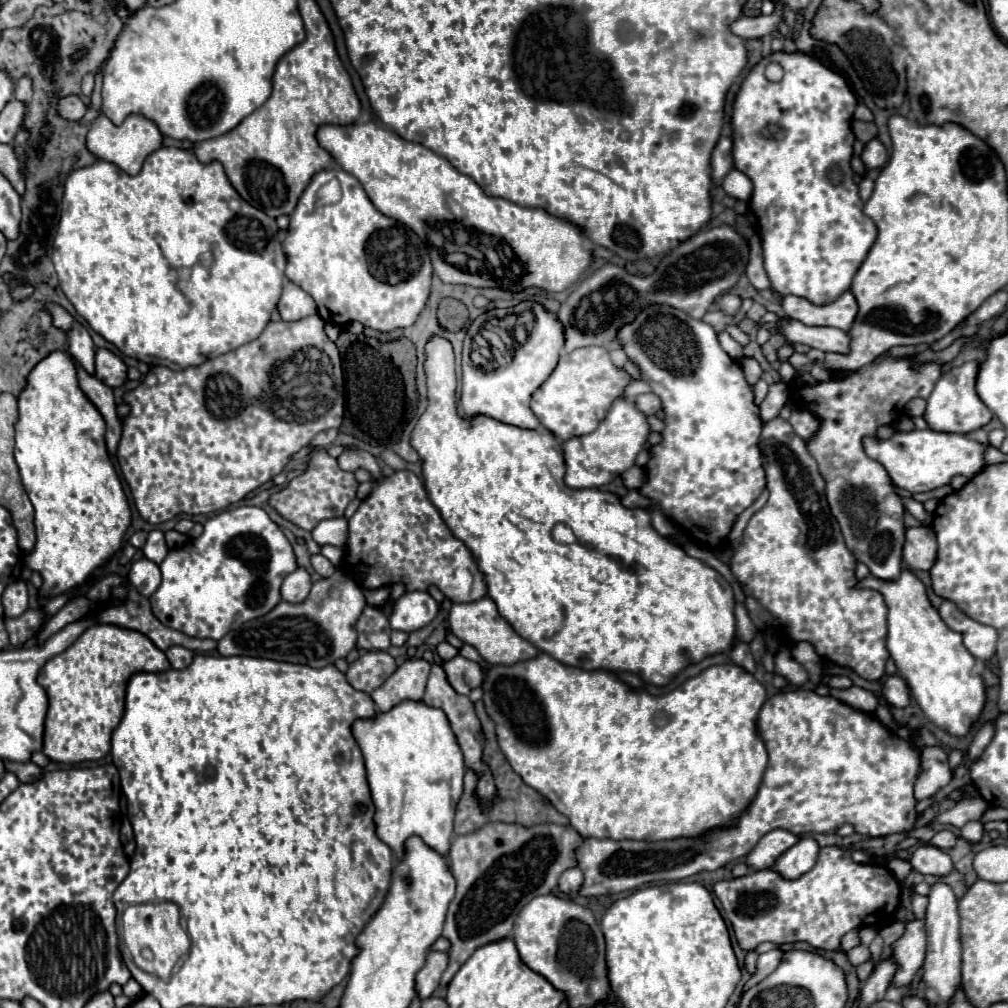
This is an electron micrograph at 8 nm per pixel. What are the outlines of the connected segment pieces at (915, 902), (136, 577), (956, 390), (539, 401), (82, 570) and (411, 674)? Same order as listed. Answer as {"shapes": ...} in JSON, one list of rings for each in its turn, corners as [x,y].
{"shapes":[[[[918,894],[912,895],[912,910],[917,919],[925,917],[925,911],[928,905],[928,898]]],[[[141,558],[131,566],[131,572],[127,578],[143,596],[151,596],[161,584],[161,570],[155,562]]],[[[971,360],[971,362],[965,362],[963,366],[951,368],[949,372],[945,372],[939,378],[937,386],[933,388],[931,396],[927,398],[927,410],[925,410],[925,420],[931,430],[969,434],[969,432],[979,430],[991,422],[991,418],[993,418],[991,410],[977,398],[977,392],[975,392],[979,368],[981,368],[981,362]]],[[[603,346],[579,348],[573,350],[571,354],[561,354],[557,368],[533,392],[531,410],[551,434],[555,434],[561,442],[567,442],[569,438],[593,432],[605,418],[611,404],[617,398],[623,398],[625,386],[631,382],[633,378],[623,368],[611,362],[607,348]]],[[[67,350],[49,352],[49,356],[35,364],[27,376],[27,386],[19,394],[15,462],[35,508],[36,543],[25,562],[31,570],[37,570],[43,576],[41,594],[47,598],[59,596],[65,590],[85,582],[95,568],[105,564],[119,550],[123,534],[131,524],[129,502],[107,454],[103,416],[79,388],[77,368]]],[[[407,660],[403,662],[387,682],[371,694],[373,702],[381,712],[389,712],[393,706],[423,698],[431,664],[426,660]]]]}

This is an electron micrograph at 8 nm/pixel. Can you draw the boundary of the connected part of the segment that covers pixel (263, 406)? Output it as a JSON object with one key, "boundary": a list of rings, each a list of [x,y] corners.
{"boundary":[[[307,316],[297,322],[269,322],[257,340],[243,344],[241,348],[237,348],[225,356],[221,354],[213,360],[207,360],[201,366],[189,366],[189,368],[177,370],[177,372],[169,370],[165,366],[153,366],[149,370],[147,378],[135,390],[125,394],[125,402],[131,406],[131,412],[123,422],[123,438],[117,448],[117,462],[121,466],[125,482],[131,488],[135,506],[137,506],[139,514],[143,516],[143,520],[147,520],[149,524],[161,524],[161,522],[175,518],[177,514],[193,516],[193,514],[209,514],[209,512],[223,510],[223,508],[239,502],[241,498],[245,498],[257,486],[269,482],[275,474],[279,474],[285,468],[285,464],[291,460],[291,456],[297,454],[303,446],[307,446],[315,438],[315,434],[341,426],[343,402],[345,402],[341,356],[339,356],[337,346],[327,338],[323,326],[325,326],[325,322],[319,316]]]}

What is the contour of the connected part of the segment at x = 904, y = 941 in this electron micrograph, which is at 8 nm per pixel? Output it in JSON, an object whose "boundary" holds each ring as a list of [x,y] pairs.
{"boundary":[[[925,920],[905,922],[905,934],[893,946],[893,958],[899,964],[899,970],[893,978],[893,986],[911,984],[915,972],[921,968],[925,960],[925,948],[927,948]]]}

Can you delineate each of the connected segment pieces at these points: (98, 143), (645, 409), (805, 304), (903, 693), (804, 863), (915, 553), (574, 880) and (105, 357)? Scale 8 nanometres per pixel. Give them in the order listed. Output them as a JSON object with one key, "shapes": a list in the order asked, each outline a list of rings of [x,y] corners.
{"shapes":[[[[99,114],[95,118],[95,122],[89,128],[87,134],[87,148],[101,160],[107,162],[115,162],[121,170],[125,170],[127,174],[137,174],[143,166],[143,160],[153,154],[155,150],[159,150],[163,146],[163,134],[157,128],[157,124],[141,114],[131,114],[125,118],[125,122],[121,126],[115,126],[107,116]]],[[[641,394],[637,396],[635,400],[635,406],[639,412],[643,412],[645,416],[651,416],[651,414],[657,414],[657,410],[661,410],[661,402],[655,394]]],[[[843,292],[837,300],[821,306],[801,296],[785,296],[781,306],[785,316],[795,318],[807,326],[833,326],[841,330],[849,330],[857,314],[857,302],[851,292]]],[[[889,676],[885,678],[883,682],[883,694],[885,694],[885,700],[895,706],[895,708],[905,708],[909,704],[909,690],[907,690],[907,684],[901,676]]],[[[801,838],[795,846],[785,850],[771,870],[775,870],[779,876],[787,880],[795,880],[809,872],[819,856],[819,846],[813,838]]],[[[907,528],[907,544],[903,546],[903,562],[911,570],[929,572],[937,562],[937,540],[933,528]]],[[[573,866],[573,868],[567,868],[561,874],[557,888],[559,888],[559,892],[563,892],[567,896],[577,896],[575,890],[579,890],[581,884],[583,884],[583,874],[581,874],[581,870],[577,866]]],[[[101,348],[95,354],[95,378],[111,388],[117,388],[127,380],[127,366],[113,352]]]]}

